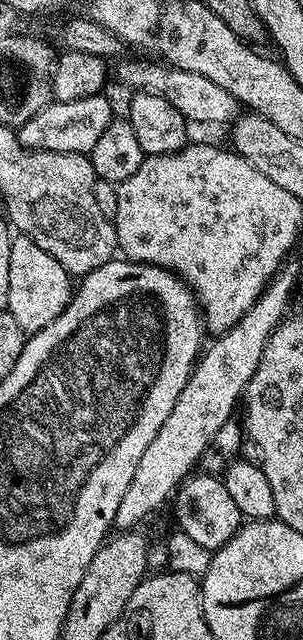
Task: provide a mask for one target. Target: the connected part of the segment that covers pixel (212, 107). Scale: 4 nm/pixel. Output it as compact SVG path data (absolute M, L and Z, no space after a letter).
M130 57L121 60L114 69L119 79L130 86L130 89L162 95L163 98L169 99L187 118L190 123L225 123L229 124L234 121L240 113L239 101L234 99L228 91L213 83L206 76L197 75L193 72L174 69L167 64L153 61L140 61L130 59Z

